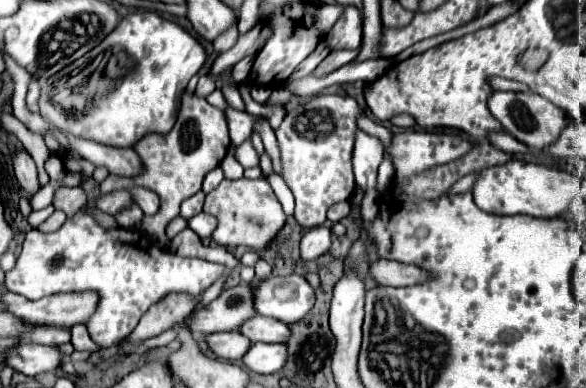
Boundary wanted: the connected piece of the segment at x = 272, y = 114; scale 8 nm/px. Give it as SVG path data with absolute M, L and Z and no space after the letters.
M245 82L240 83L238 86L239 93L245 103L246 112L256 116L265 116L272 129L276 130L286 115L285 106L259 104L253 101L250 95L250 88L247 86L249 85Z

